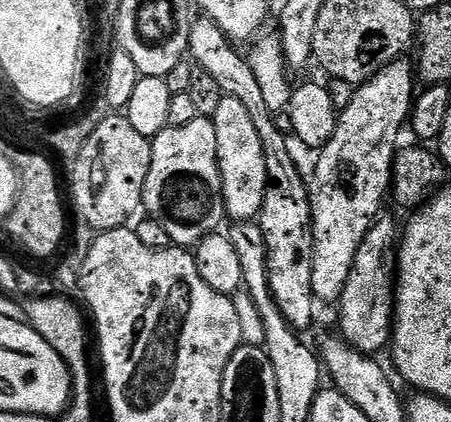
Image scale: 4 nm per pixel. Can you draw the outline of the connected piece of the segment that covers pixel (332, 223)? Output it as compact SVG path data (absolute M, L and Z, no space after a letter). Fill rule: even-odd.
M395 59L394 62L388 62L387 65L381 67L375 71L375 75L369 79L369 81L358 85L354 90L355 94L348 102L344 110L340 111L338 118L336 119L336 125L334 134L330 136L327 143L318 151L318 158L313 170L312 176L309 176L308 192L309 202L311 210L311 232L313 236L313 252L312 252L312 272L311 272L311 284L314 297L321 303L323 302L337 302L341 296L341 292L344 291L344 286L347 283L349 272L352 271L353 260L356 258L357 249L364 242L364 238L371 227L374 225L375 219L380 213L379 210L383 206L383 197L387 198L389 194L390 184L392 182L392 159L397 151L397 143L395 144L395 137L399 134L399 129L404 129L405 121L408 119L408 111L410 111L411 103L417 93L417 74L414 67L407 62L408 59Z

